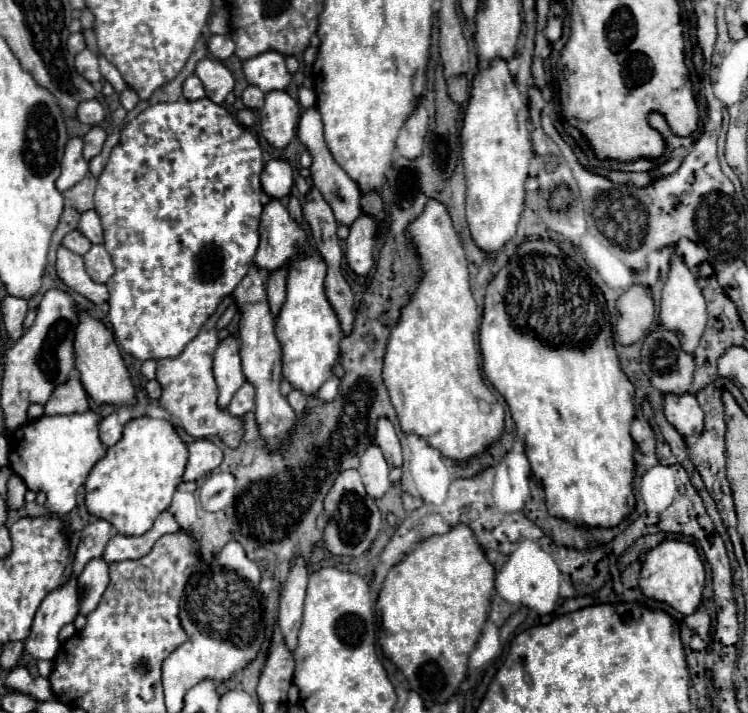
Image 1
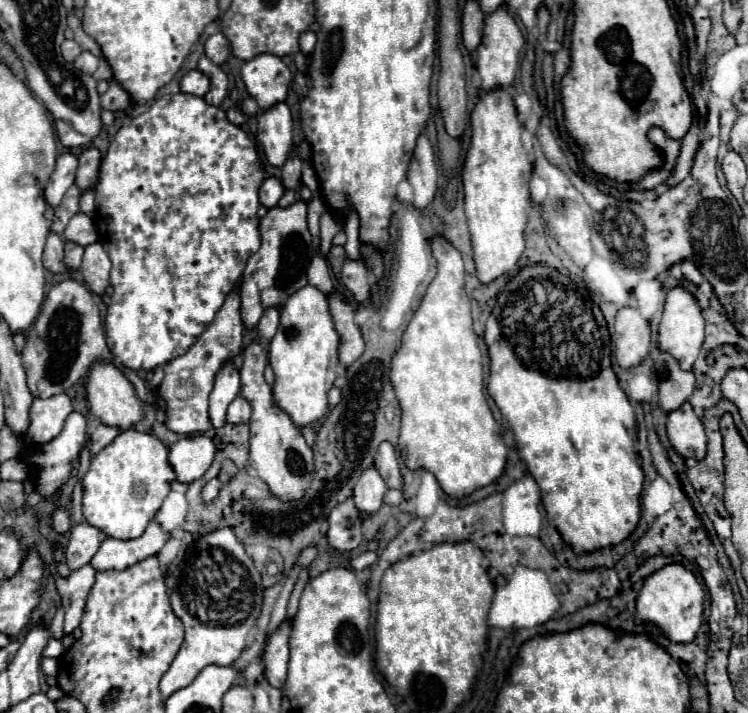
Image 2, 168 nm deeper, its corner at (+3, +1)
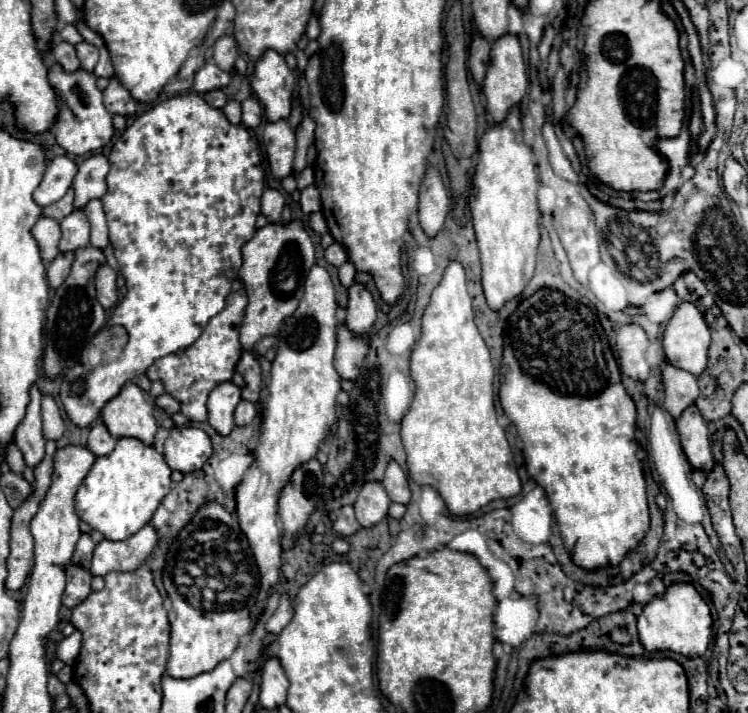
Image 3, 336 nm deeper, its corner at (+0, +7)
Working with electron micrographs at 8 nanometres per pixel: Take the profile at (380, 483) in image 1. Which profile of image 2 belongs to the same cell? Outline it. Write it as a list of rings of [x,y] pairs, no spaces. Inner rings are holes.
[[[370,467],[362,473],[360,481],[354,487],[354,503],[356,509],[362,515],[374,515],[382,507],[382,499],[386,493],[386,483],[376,471],[376,467]]]

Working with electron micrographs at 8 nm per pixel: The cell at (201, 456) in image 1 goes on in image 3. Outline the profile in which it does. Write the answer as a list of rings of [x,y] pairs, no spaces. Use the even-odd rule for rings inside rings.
[[[175,427],[171,439],[165,443],[165,461],[171,469],[181,473],[199,471],[213,455],[209,435],[197,427]]]

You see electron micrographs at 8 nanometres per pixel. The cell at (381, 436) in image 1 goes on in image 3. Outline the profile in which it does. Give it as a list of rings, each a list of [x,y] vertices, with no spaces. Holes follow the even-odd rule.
[[[389,461],[385,475],[383,475],[383,487],[387,489],[387,495],[391,501],[395,503],[403,503],[407,505],[411,499],[411,491],[409,491],[409,483],[407,477],[403,473],[403,469],[397,465],[397,461]]]

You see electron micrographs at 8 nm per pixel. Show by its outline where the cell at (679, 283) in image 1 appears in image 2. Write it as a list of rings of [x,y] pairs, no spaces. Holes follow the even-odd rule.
[[[674,287],[668,295],[666,295],[666,305],[664,305],[664,315],[660,321],[660,329],[658,329],[658,343],[662,351],[668,351],[678,363],[682,371],[690,371],[700,349],[704,343],[704,317],[702,317],[702,309],[698,305],[698,301],[686,293],[682,287]]]

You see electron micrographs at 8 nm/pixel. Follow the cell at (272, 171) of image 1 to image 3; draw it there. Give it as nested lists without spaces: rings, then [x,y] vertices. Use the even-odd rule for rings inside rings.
[[[265,189],[261,195],[261,211],[267,215],[269,221],[281,221],[281,211],[283,211],[283,195],[277,189]]]

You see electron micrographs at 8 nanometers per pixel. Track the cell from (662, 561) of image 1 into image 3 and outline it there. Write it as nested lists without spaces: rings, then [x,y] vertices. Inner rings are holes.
[[[671,583],[663,595],[653,597],[637,617],[639,639],[647,651],[671,649],[685,657],[699,657],[711,641],[711,611],[691,583]]]

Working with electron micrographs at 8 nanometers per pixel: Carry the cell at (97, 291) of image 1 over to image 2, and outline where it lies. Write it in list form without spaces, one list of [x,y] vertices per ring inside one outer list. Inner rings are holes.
[[[50,233],[48,235],[48,241],[46,241],[46,247],[44,247],[44,267],[52,273],[62,273],[62,271],[68,271],[64,267],[64,239],[56,233]]]

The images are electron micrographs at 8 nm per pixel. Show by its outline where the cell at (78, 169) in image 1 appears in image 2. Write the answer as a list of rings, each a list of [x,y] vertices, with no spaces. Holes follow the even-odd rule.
[[[64,153],[56,159],[56,169],[50,175],[50,181],[44,189],[44,199],[48,205],[56,207],[64,197],[64,193],[68,191],[68,187],[74,185],[76,167],[78,167],[78,159],[72,153]]]

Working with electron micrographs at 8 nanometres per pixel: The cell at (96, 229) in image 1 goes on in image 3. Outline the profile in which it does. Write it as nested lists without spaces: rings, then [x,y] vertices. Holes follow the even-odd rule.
[[[75,209],[75,213],[67,215],[61,221],[61,233],[63,233],[59,241],[61,251],[75,251],[79,247],[87,247],[89,245],[89,219],[85,217],[81,209]]]

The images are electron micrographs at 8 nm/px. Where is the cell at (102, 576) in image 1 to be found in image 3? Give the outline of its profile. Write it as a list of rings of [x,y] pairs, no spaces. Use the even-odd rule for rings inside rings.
[[[69,563],[65,567],[65,575],[67,575],[67,587],[63,591],[63,605],[71,609],[81,601],[85,601],[87,595],[91,593],[91,573],[87,567]]]

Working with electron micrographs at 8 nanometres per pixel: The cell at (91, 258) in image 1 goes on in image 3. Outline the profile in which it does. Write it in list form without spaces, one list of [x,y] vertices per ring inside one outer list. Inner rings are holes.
[[[107,263],[99,265],[97,273],[95,273],[95,289],[97,289],[97,299],[99,303],[109,309],[117,303],[117,273],[115,269],[111,269]]]

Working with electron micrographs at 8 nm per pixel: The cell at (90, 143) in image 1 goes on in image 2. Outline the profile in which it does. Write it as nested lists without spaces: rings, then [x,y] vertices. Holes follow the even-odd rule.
[[[90,147],[90,149],[84,149],[78,157],[80,165],[78,165],[78,171],[76,171],[76,187],[80,187],[80,191],[90,191],[96,187],[98,183],[98,177],[100,177],[100,161],[102,161],[102,155],[98,149]]]

